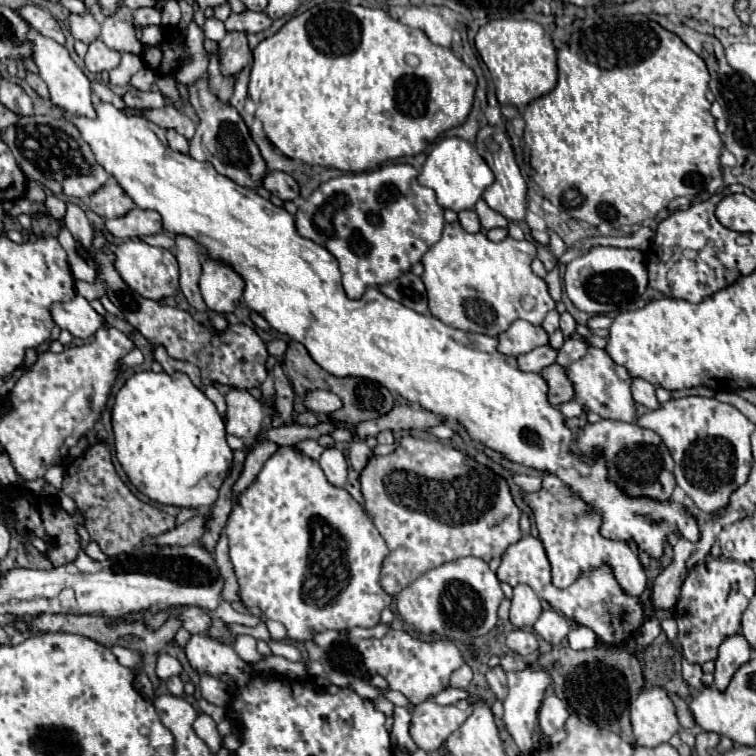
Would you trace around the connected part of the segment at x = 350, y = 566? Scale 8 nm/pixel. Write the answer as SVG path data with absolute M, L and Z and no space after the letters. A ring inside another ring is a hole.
M280 446L278 452L268 458L268 462L262 466L260 474L256 476L254 484L244 494L238 496L238 500L236 500L236 504L232 508L232 514L228 518L228 526L224 530L226 530L228 538L230 538L230 560L234 564L238 584L242 588L242 592L240 592L242 602L248 608L254 608L254 606L260 608L268 616L268 620L282 622L286 626L286 630L288 630L290 640L294 640L294 638L314 640L314 636L324 632L324 630L346 630L346 628L352 628L352 626L372 628L372 626L376 626L380 622L382 610L392 604L392 596L386 594L384 588L380 586L380 566L382 566L384 558L388 556L386 540L378 534L376 526L364 514L364 508L346 490L332 486L326 480L320 464L316 460L312 460L310 456L306 456L304 452L300 452L298 448L294 448L294 446Z

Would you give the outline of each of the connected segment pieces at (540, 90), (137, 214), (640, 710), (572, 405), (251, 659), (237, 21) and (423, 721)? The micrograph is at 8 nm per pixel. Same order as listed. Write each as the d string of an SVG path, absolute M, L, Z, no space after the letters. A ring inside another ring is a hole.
M490 20L476 34L476 50L492 74L500 104L524 108L556 86L556 48L550 34L538 22Z
M132 208L126 216L106 220L106 230L118 238L138 238L138 236L154 236L162 232L162 218L158 212Z
M660 686L642 692L632 702L630 718L636 746L654 748L668 742L680 730L674 704Z
M570 400L570 402L566 402L566 404L558 406L558 408L562 410L562 414L566 414L566 418L574 418L574 416L582 416L582 414L586 412L584 404L580 404L578 400Z
M238 636L238 642L234 644L234 650L248 664L256 664L256 662L262 660L262 654L256 650L256 640L252 636Z
M244 12L244 14L230 14L230 18L224 24L226 30L262 32L272 26L272 18L266 12Z
M422 702L412 712L410 736L426 752L438 750L450 732L454 732L466 720L466 712L456 706L440 706L436 702Z

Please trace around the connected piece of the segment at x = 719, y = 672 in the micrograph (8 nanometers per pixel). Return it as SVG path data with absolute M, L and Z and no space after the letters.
M738 632L728 636L722 644L720 644L720 652L716 658L716 672L714 672L714 686L718 690L724 690L734 674L734 670L738 670L738 666L746 664L750 660L752 648L748 644L748 640Z

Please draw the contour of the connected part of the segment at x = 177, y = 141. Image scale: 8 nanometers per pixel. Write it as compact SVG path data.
M168 130L168 146L170 146L172 150L182 152L182 154L188 152L188 142L186 142L186 138L184 138L182 134L178 134L176 130Z

